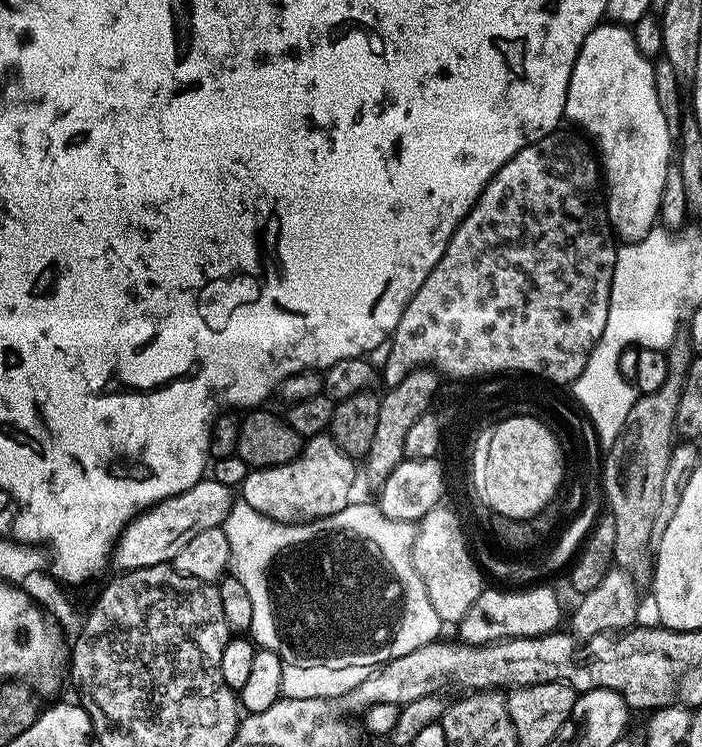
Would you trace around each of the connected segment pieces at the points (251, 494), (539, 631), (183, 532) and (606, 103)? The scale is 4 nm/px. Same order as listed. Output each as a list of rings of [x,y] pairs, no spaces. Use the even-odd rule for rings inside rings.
[[[321,434],[314,436],[301,447],[295,460],[286,462],[282,466],[269,468],[254,468],[248,473],[240,485],[238,492],[242,494],[243,503],[254,506],[258,514],[269,516],[275,520],[289,522],[316,521],[324,516],[342,512],[346,505],[353,499],[352,487],[356,484],[356,468],[353,457],[348,456],[332,441],[331,435]]]
[[[485,587],[458,625],[459,639],[466,644],[492,644],[513,636],[544,636],[557,631],[560,624],[560,600],[552,588],[524,588],[521,592],[503,592],[503,587]]]
[[[205,478],[190,486],[190,490],[159,500],[157,504],[139,512],[121,529],[115,540],[114,562],[116,558],[117,569],[133,572],[139,568],[175,561],[178,550],[182,550],[182,546],[186,546],[190,538],[202,534],[202,530],[219,528],[223,525],[228,511],[233,506],[232,496],[234,496],[233,489],[222,486],[222,482],[217,480]]]
[[[601,22],[588,35],[586,42],[582,42],[582,50],[578,54],[578,62],[574,62],[566,94],[565,117],[577,124],[575,127],[591,141],[598,153],[602,184],[606,189],[608,223],[613,233],[624,242],[640,240],[657,223],[667,164],[674,156],[674,138],[666,126],[662,106],[658,106],[655,73],[653,61],[639,52],[631,27],[615,22]]]

